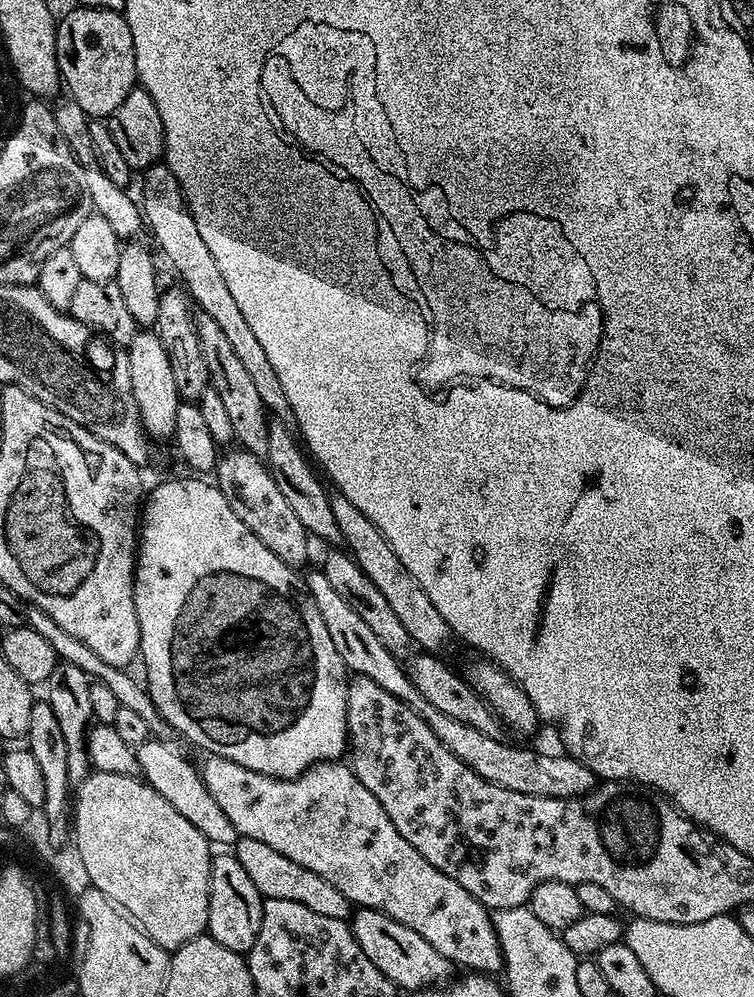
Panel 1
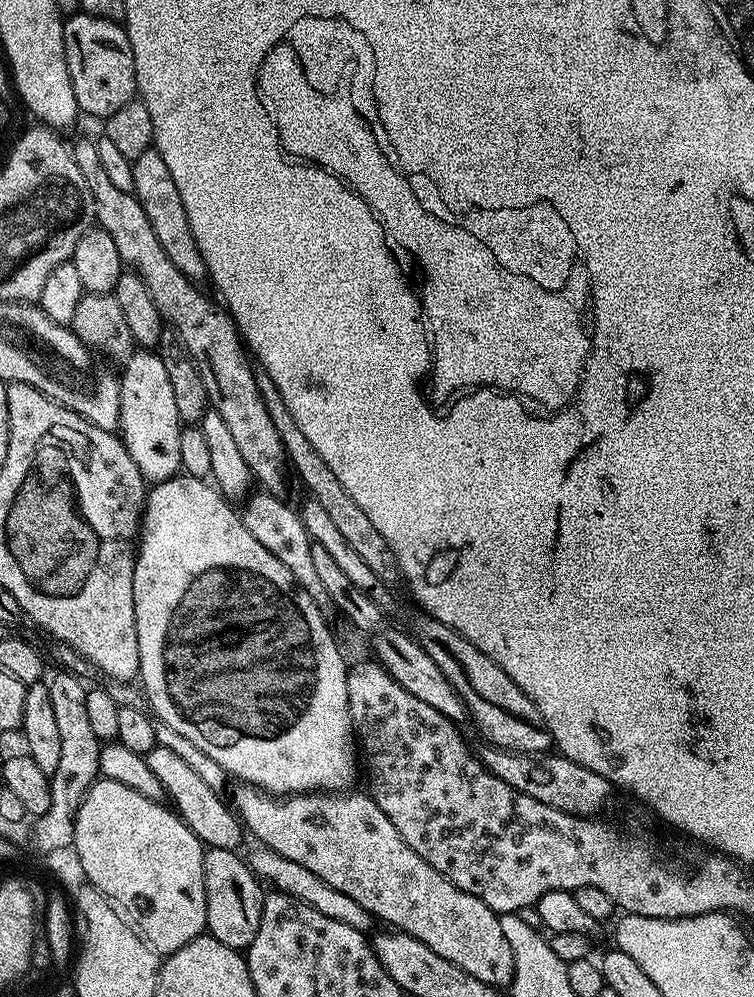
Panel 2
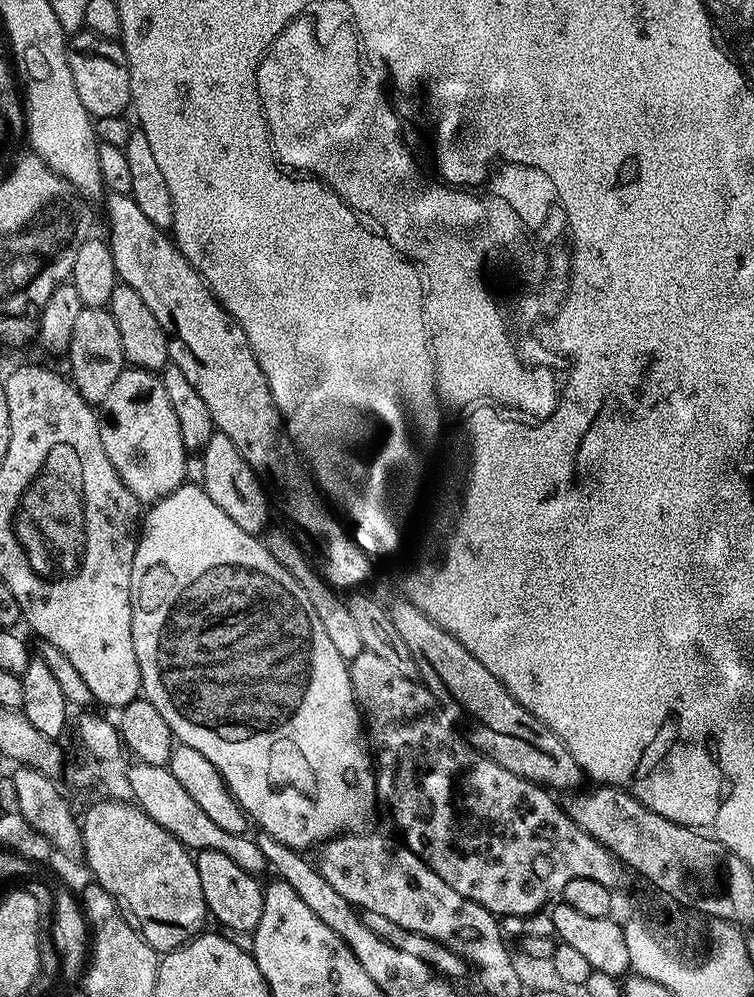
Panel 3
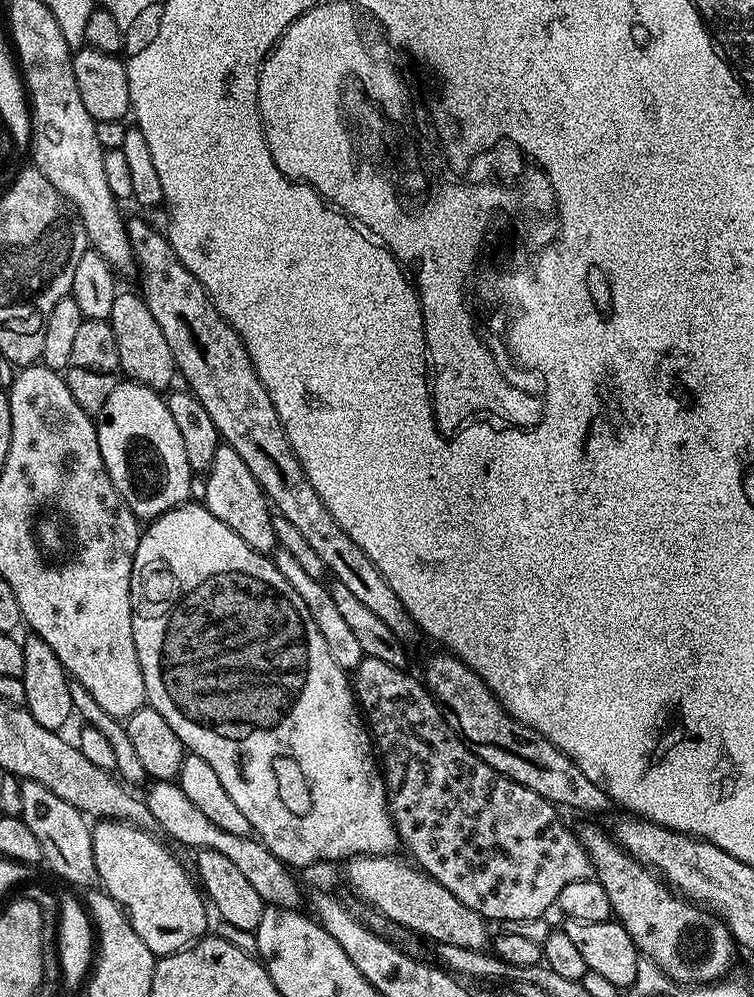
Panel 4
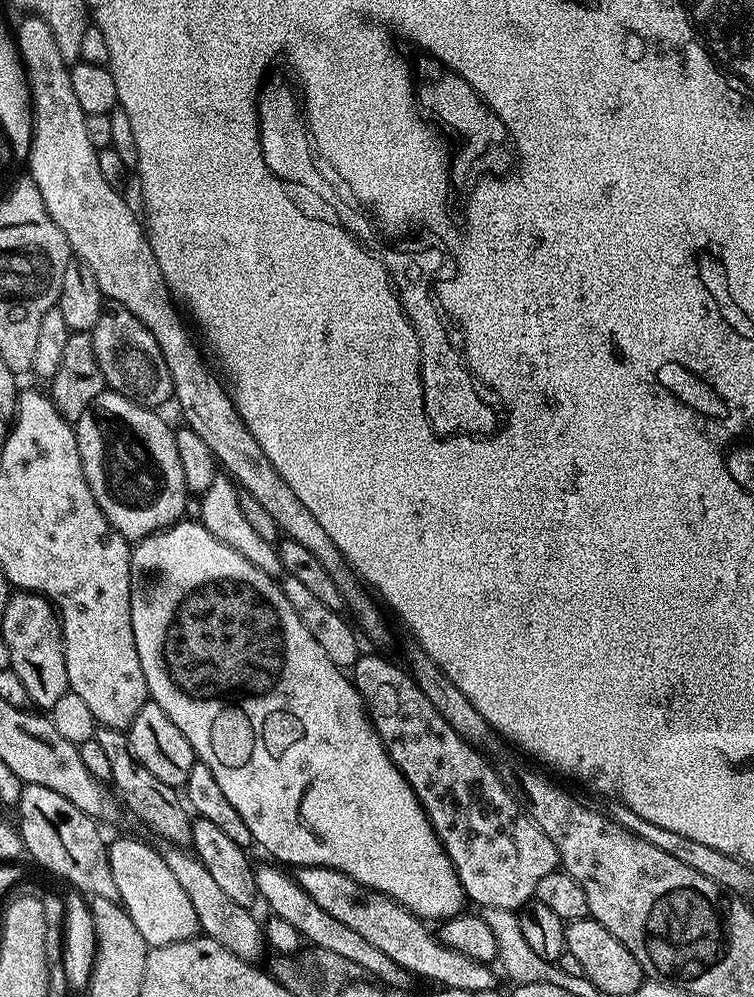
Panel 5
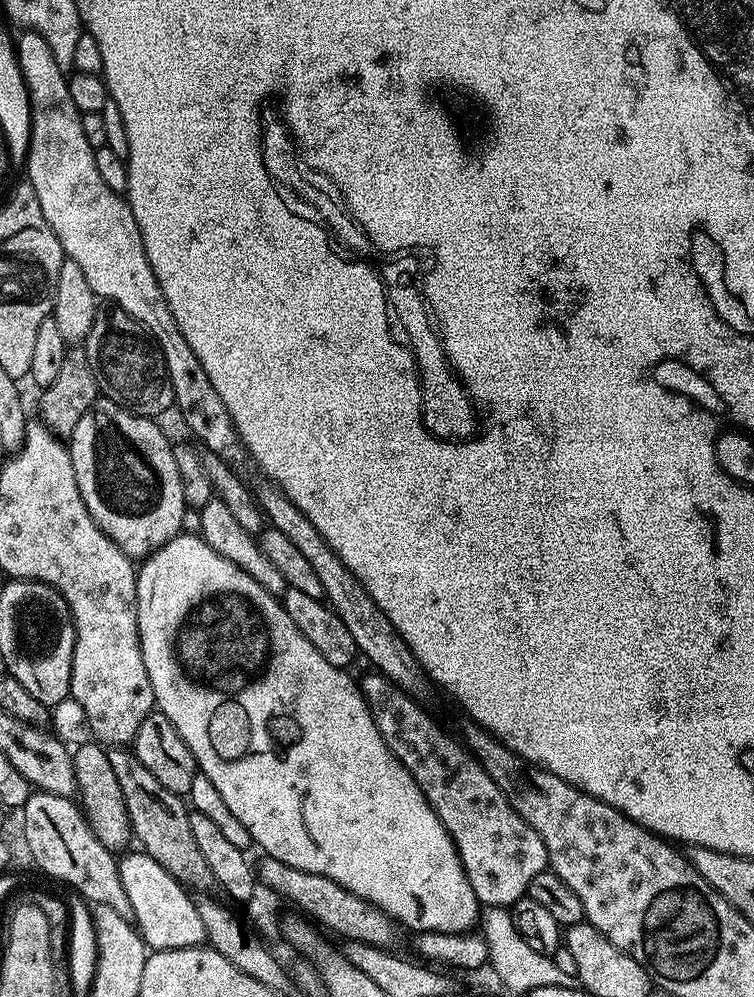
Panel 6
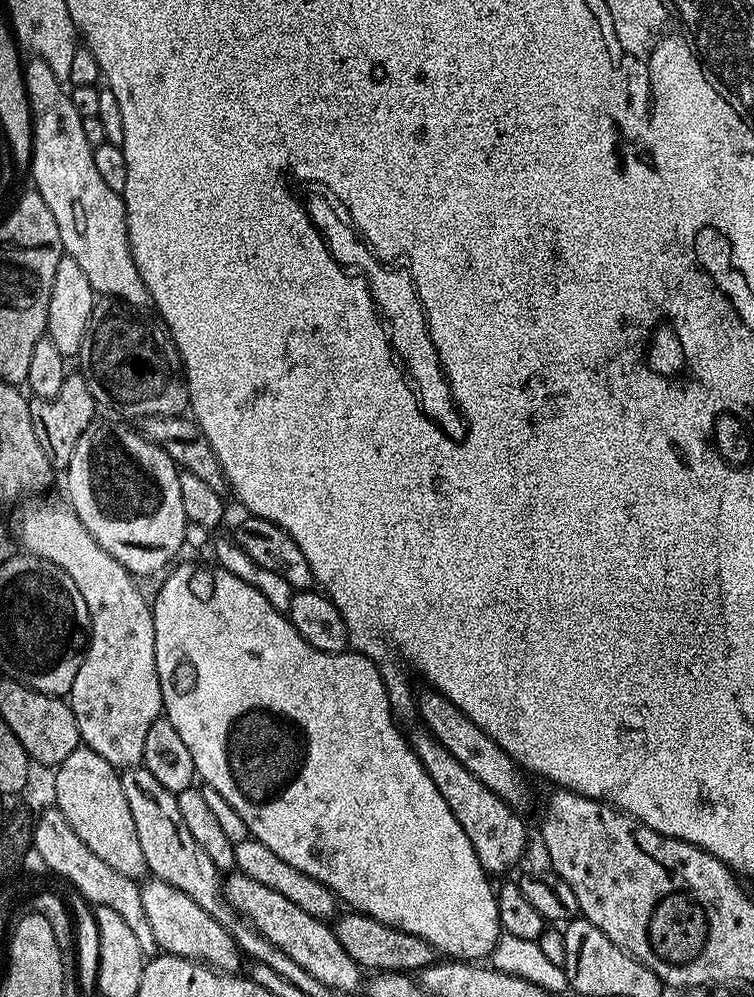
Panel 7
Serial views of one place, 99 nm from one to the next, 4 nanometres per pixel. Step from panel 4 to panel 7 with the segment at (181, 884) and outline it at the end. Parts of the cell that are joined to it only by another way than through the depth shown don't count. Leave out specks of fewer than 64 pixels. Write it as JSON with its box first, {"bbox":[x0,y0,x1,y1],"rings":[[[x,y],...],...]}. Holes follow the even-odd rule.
{"bbox":[140,878,242,974],"rings":[[[148,878],[143,881],[140,893],[146,918],[154,929],[157,949],[170,956],[181,956],[229,974],[235,973],[242,961],[242,953],[233,936],[219,925],[205,910],[199,908],[182,890],[164,881]]]}

